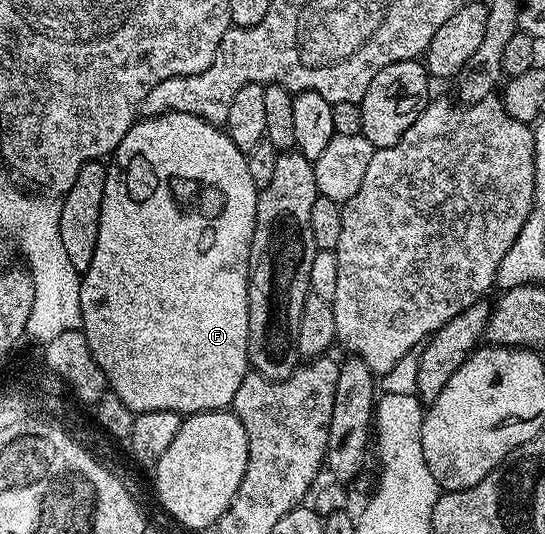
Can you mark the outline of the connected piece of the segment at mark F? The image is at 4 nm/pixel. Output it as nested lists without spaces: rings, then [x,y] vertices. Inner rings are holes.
[[[165,112],[161,116],[138,119],[127,130],[123,142],[119,142],[116,152],[105,173],[105,193],[99,214],[99,238],[95,242],[95,258],[91,266],[81,276],[81,327],[91,346],[99,370],[103,370],[106,385],[132,412],[151,410],[171,410],[182,414],[194,412],[216,412],[232,405],[235,390],[243,382],[249,363],[249,251],[253,241],[253,231],[257,223],[257,183],[247,170],[247,155],[231,142],[228,132],[216,124],[209,124],[203,118],[186,112]]]

